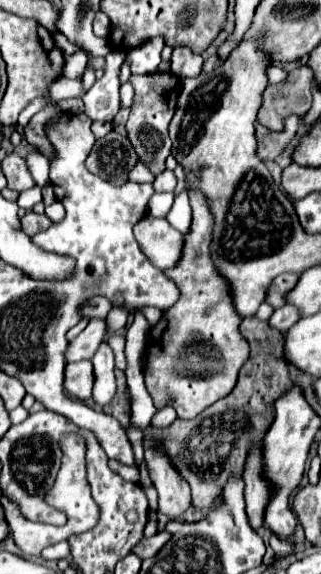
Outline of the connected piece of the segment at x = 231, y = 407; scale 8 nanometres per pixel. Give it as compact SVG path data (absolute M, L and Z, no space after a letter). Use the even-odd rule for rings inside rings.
M245 317L239 329L251 345L251 357L241 367L235 389L221 401L201 411L195 419L175 419L173 425L165 429L165 447L169 457L173 457L179 473L183 473L183 477L189 481L193 505L199 509L209 507L213 499L221 495L221 485L225 485L229 479L229 473L243 471L249 445L253 441L261 441L273 423L275 399L291 387L289 365L281 359L285 335L271 329L267 321L259 321L257 317Z

